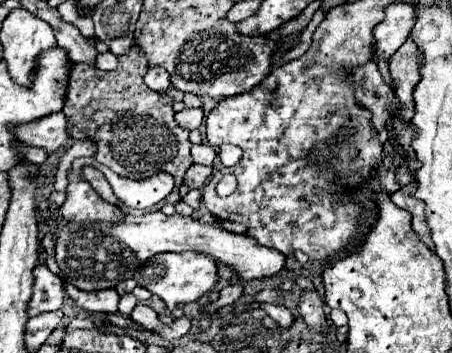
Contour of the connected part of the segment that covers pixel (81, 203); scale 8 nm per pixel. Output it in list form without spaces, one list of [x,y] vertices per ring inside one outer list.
[[[80,157],[72,163],[72,171],[68,175],[70,185],[66,189],[66,201],[60,207],[60,215],[64,221],[120,221],[124,213],[120,207],[104,201],[92,185],[82,179],[82,167],[96,167],[98,171],[108,171],[108,167],[96,163],[92,157]]]

